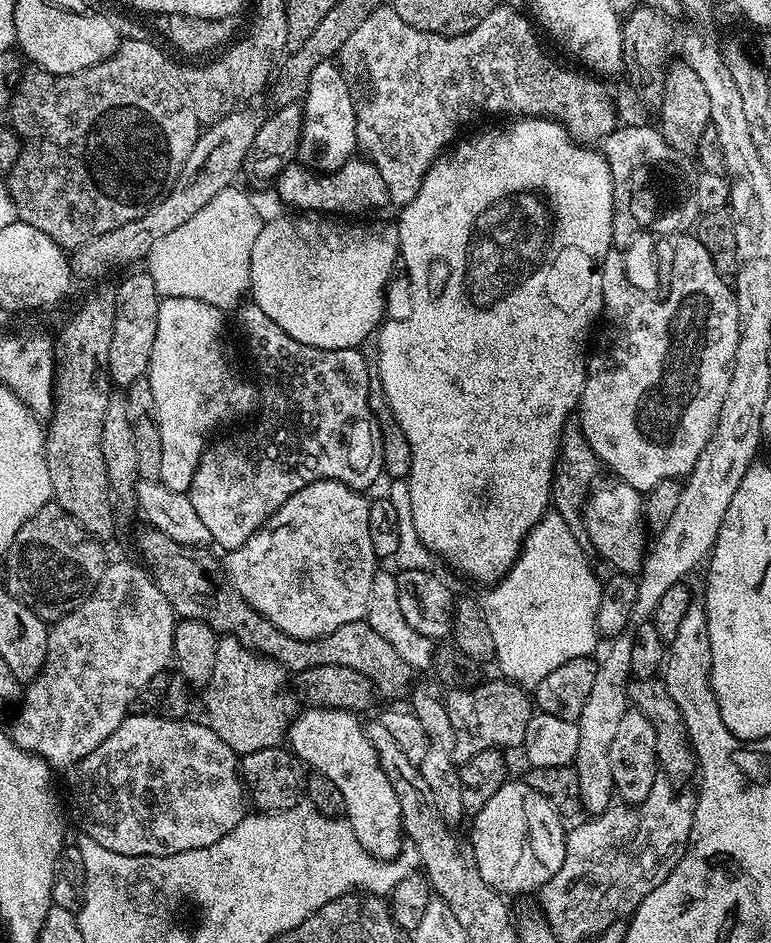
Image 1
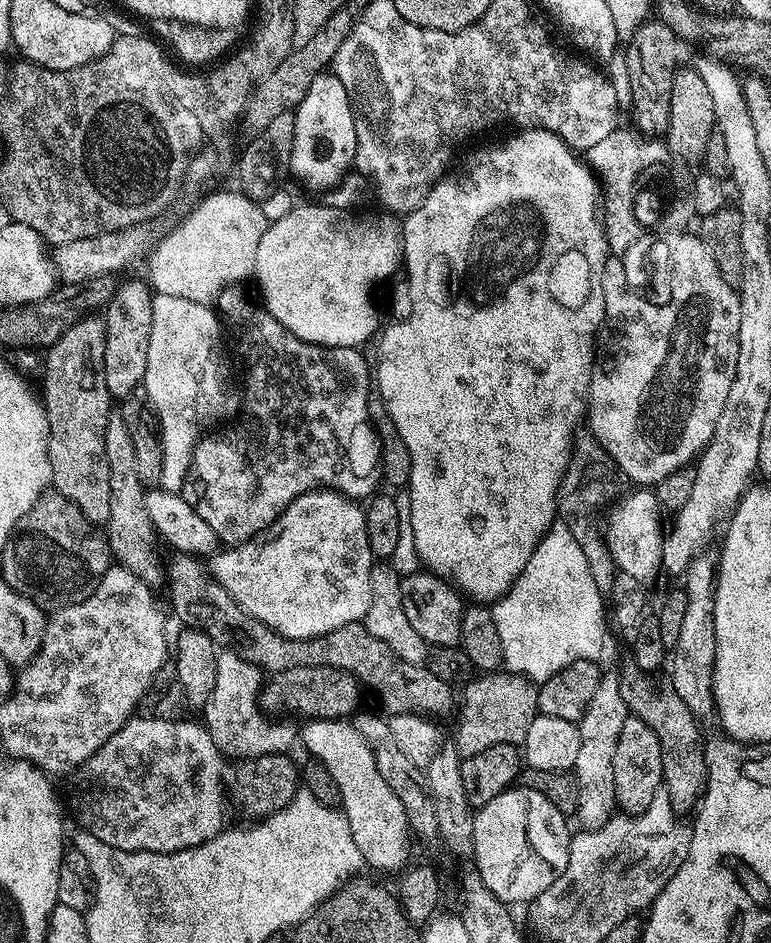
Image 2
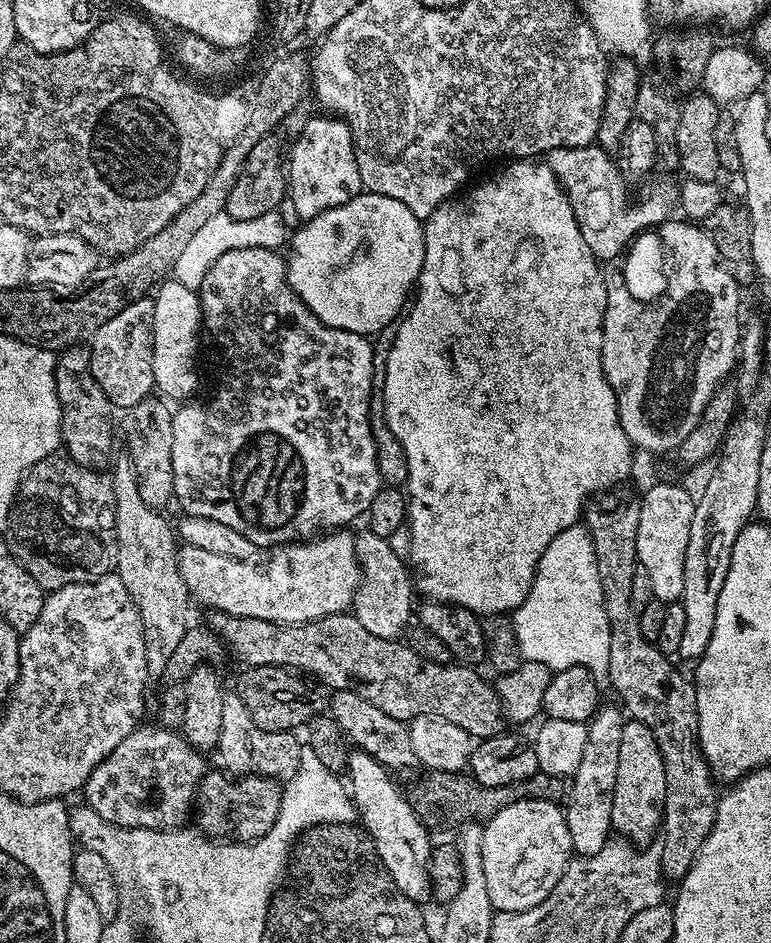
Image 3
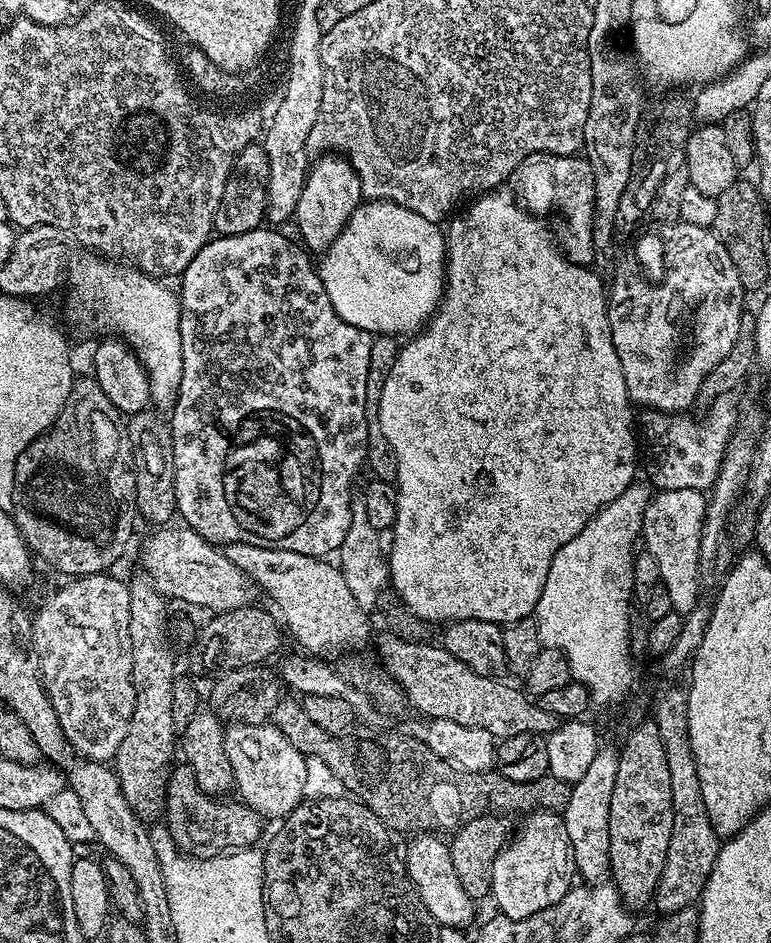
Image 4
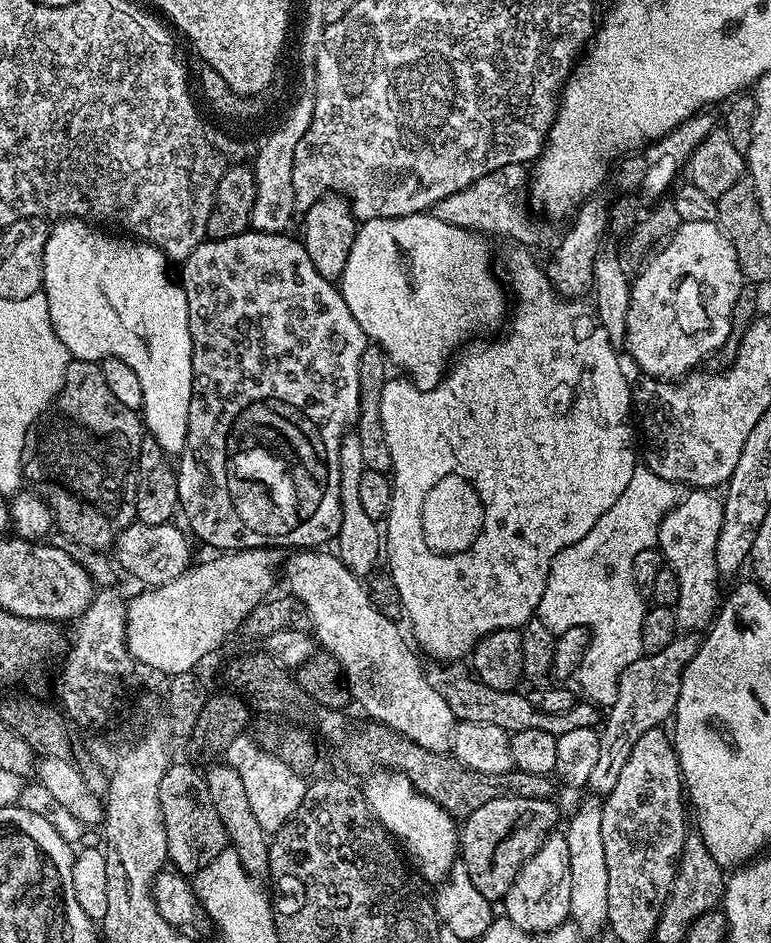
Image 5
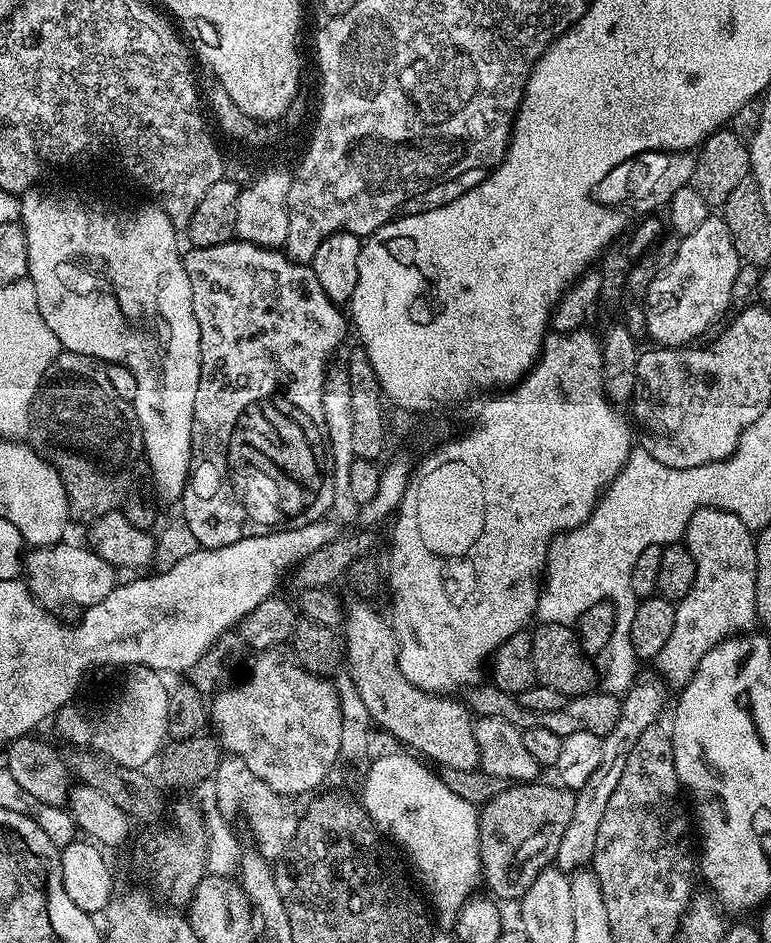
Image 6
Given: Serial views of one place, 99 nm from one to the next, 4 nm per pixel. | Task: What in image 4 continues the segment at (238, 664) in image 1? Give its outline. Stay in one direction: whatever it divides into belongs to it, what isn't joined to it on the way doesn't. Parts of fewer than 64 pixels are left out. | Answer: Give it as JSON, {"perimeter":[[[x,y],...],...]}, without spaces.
{"perimeter":[[[270,722],[267,724],[233,723],[224,733],[226,754],[234,770],[235,791],[239,799],[261,816],[289,816],[305,799],[304,787],[308,771],[306,757]]]}

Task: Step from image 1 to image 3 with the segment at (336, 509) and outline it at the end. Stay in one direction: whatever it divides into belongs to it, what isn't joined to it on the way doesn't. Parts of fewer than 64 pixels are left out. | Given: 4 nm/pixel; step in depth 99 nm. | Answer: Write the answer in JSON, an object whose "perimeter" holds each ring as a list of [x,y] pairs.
{"perimeter":[[[332,530],[307,542],[282,544],[272,554],[268,568],[263,568],[252,560],[222,558],[222,554],[210,554],[210,550],[198,550],[198,546],[184,544],[176,553],[176,569],[180,571],[182,582],[188,588],[188,595],[195,603],[197,600],[198,603],[205,604],[205,609],[225,612],[231,616],[262,618],[275,624],[297,625],[321,620],[335,612],[347,612],[353,607],[362,577],[360,559],[356,557],[356,538],[351,531]]]}

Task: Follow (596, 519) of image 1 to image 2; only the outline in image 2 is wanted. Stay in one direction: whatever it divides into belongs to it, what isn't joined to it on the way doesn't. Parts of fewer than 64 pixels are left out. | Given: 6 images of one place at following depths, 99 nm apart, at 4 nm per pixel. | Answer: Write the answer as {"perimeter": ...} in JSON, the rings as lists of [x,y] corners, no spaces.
{"perimeter":[[[632,490],[615,505],[611,513],[612,525],[606,528],[608,547],[616,559],[617,569],[633,575],[646,586],[652,586],[656,575],[661,574],[664,562],[666,528],[660,525],[660,512],[662,513],[662,505],[655,491]]]}

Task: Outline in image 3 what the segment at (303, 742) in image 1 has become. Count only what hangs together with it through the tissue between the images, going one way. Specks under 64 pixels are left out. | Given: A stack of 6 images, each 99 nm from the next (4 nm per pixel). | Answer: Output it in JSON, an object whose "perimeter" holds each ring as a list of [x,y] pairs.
{"perimeter":[[[356,750],[349,755],[346,780],[350,785],[350,795],[356,806],[359,823],[376,843],[376,853],[390,874],[394,886],[398,886],[406,898],[424,902],[428,888],[430,892],[430,861],[434,843],[428,837],[423,822],[416,817],[411,802],[396,789],[391,778],[393,779],[389,769],[383,768],[370,754]]]}

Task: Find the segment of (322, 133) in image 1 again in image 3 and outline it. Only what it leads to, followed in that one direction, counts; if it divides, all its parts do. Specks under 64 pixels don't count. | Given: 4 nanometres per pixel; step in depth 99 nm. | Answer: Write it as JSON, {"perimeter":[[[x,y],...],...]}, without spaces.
{"perimeter":[[[320,114],[305,119],[292,152],[287,155],[286,188],[290,193],[290,204],[301,217],[301,221],[312,220],[328,208],[337,208],[359,196],[364,183],[358,174],[356,145],[352,143],[352,131],[343,120],[332,114]]]}

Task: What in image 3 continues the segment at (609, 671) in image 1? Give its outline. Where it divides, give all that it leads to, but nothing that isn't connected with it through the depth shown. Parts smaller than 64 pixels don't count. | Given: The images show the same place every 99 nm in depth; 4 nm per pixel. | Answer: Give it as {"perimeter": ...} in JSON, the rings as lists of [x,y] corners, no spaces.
{"perimeter":[[[605,703],[588,721],[582,766],[578,766],[576,775],[570,780],[570,799],[566,804],[566,815],[572,851],[576,856],[598,854],[598,850],[604,848],[604,843],[609,840],[613,831],[614,778],[618,778],[618,749],[622,747],[622,726],[626,719],[625,713],[613,704]]]}

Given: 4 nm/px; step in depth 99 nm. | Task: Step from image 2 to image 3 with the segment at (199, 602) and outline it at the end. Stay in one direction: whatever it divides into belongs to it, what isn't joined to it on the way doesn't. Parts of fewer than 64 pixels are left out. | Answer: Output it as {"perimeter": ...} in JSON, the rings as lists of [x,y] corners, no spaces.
{"perimeter":[[[351,611],[335,612],[315,620],[309,624],[275,624],[266,622],[262,618],[242,618],[231,616],[225,612],[207,613],[207,627],[241,660],[241,665],[253,668],[254,666],[278,666],[295,670],[305,677],[317,676],[324,684],[329,684],[329,689],[339,690],[349,687],[366,702],[374,702],[378,710],[390,714],[390,718],[398,718],[405,722],[413,716],[422,714],[438,714],[446,718],[446,722],[454,722],[454,726],[462,726],[474,738],[497,736],[505,727],[506,720],[502,715],[501,704],[496,695],[495,687],[487,684],[479,676],[477,669],[465,666],[459,662],[439,664],[422,658],[412,648],[411,643],[400,640],[387,640],[369,634],[358,622],[358,618]]]}

